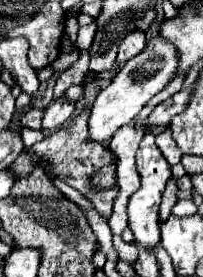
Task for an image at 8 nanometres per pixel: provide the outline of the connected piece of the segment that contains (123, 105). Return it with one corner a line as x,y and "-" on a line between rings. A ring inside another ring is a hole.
161,35
151,37
143,53
133,57
113,77
113,81
97,95
95,105
91,109
91,117
89,117
89,139
103,143
103,139
111,139
119,127
131,123
135,115
145,107
145,103
169,85
169,81
177,73
177,67
179,67
177,49
173,47
173,43
169,43
167,39
161,39

